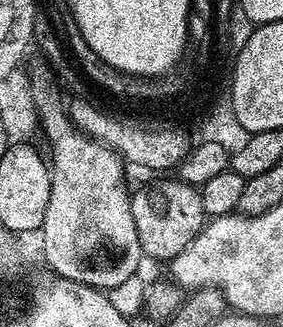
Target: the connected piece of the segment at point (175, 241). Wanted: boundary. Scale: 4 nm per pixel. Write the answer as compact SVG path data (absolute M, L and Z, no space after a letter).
M180 179L153 181L131 197L131 215L135 215L135 231L139 235L142 254L157 261L172 262L199 235L207 220L198 186Z

